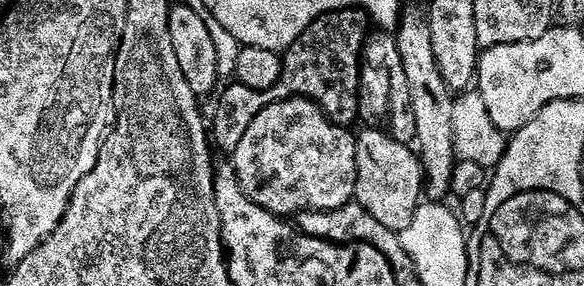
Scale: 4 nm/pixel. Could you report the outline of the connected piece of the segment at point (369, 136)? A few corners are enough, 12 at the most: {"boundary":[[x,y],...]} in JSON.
{"boundary":[[356,135],[355,202],[397,233],[422,202],[417,152]]}

